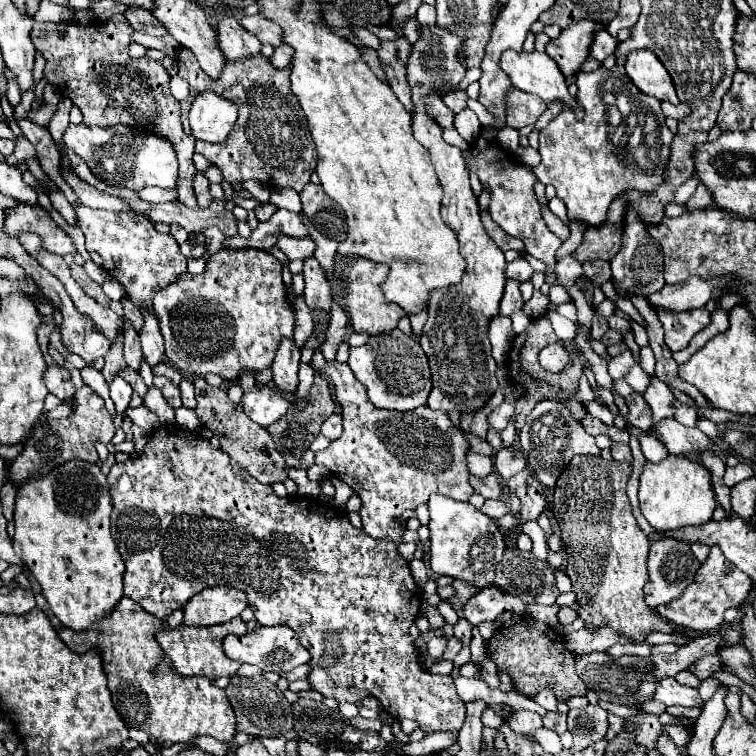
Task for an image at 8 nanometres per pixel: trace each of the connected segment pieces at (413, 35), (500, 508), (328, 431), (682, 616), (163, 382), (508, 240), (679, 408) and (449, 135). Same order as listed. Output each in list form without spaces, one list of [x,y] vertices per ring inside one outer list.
[[[415,17],[405,21],[405,25],[403,25],[403,35],[407,37],[407,41],[409,41],[411,45],[419,39],[419,23],[417,23],[417,19],[415,19]]]
[[[487,499],[485,505],[481,507],[481,511],[483,511],[485,515],[489,515],[491,519],[501,519],[503,515],[507,515],[509,507],[507,507],[501,499]]]
[[[333,413],[333,415],[323,423],[323,427],[321,427],[321,433],[323,433],[329,441],[335,441],[335,439],[341,435],[341,431],[343,431],[343,421],[341,421],[339,413]]]
[[[711,545],[709,557],[705,559],[705,563],[697,569],[695,581],[683,591],[683,595],[667,605],[659,605],[657,613],[675,623],[677,627],[683,627],[687,631],[695,631],[695,633],[711,633],[715,629],[721,627],[723,623],[723,613],[731,607],[739,607],[741,603],[745,603],[749,599],[749,591],[753,587],[753,581],[747,577],[747,573],[743,573],[741,569],[737,569],[735,565],[731,565],[731,561],[727,561],[719,549],[719,545]]]
[[[155,377],[155,387],[159,387],[161,389],[161,393],[163,393],[163,397],[165,397],[165,401],[173,407],[173,409],[177,409],[177,407],[181,407],[181,397],[179,397],[179,387],[171,381],[171,379],[167,379],[167,377]]]
[[[481,209],[481,221],[483,221],[483,227],[485,227],[487,235],[497,243],[497,247],[501,251],[507,251],[507,249],[521,251],[523,249],[523,241],[507,235],[507,233],[503,233],[503,229],[499,229],[499,225],[495,225],[495,221],[491,219],[491,215],[489,215],[487,209]]]
[[[675,401],[675,419],[681,423],[681,425],[687,425],[687,427],[697,427],[697,415],[695,411],[689,407],[689,405],[681,405],[679,401]]]
[[[454,128],[445,129],[442,136],[447,143],[455,145],[464,151],[470,149],[471,147],[470,144],[468,144]]]

